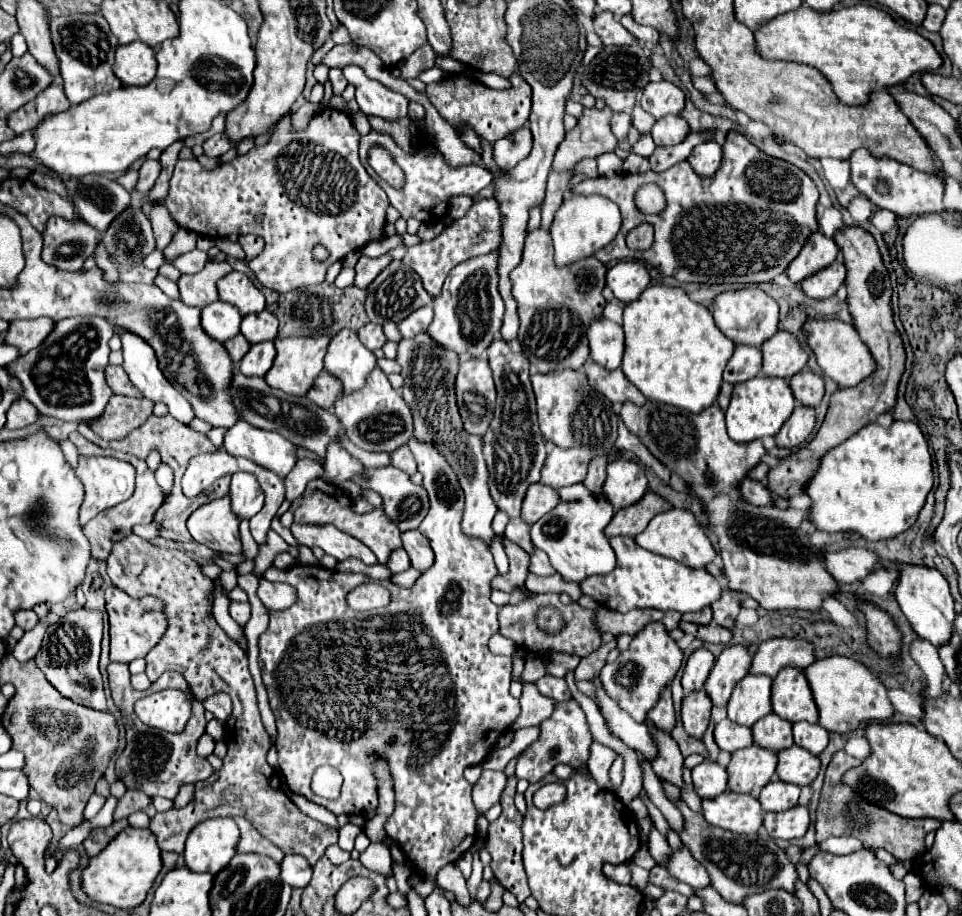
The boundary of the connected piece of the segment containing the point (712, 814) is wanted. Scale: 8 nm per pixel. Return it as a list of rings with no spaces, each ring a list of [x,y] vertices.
[[[723,792],[717,798],[703,800],[703,816],[711,826],[735,834],[755,834],[763,822],[763,810],[751,794]]]

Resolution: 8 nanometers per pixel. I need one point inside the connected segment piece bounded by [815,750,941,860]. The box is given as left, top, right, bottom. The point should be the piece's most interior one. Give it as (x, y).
(841, 812)

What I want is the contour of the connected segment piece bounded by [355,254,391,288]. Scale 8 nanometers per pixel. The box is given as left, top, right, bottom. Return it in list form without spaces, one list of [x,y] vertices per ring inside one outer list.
[[[385,254],[385,256],[379,256],[379,258],[367,258],[367,256],[361,256],[355,270],[357,270],[357,276],[355,276],[355,286],[357,288],[367,288],[371,282],[373,282],[373,276],[377,276],[377,272],[381,272],[381,268],[385,268],[385,264],[389,264],[391,258]]]

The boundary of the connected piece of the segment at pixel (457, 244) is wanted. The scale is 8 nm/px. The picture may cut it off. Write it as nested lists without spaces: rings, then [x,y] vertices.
[[[483,198],[475,202],[475,206],[465,214],[465,218],[455,220],[453,226],[445,228],[437,238],[429,242],[422,242],[415,246],[409,246],[405,252],[405,264],[411,264],[411,268],[421,276],[425,290],[431,296],[437,296],[441,292],[441,286],[449,274],[449,270],[469,258],[475,258],[479,254],[487,254],[501,246],[501,212],[495,198]]]

